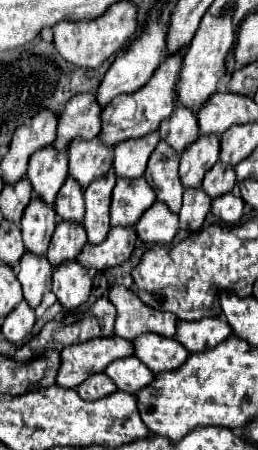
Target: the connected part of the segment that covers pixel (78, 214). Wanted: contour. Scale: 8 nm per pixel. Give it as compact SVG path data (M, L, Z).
M72 175L66 177L62 189L56 195L54 209L60 219L72 219L72 221L82 221L84 219L84 195L80 183L72 179Z

